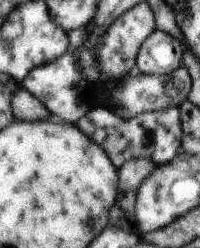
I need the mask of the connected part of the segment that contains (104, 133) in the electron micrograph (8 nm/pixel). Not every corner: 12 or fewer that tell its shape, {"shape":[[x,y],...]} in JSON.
{"shape":[[97,105],[77,121],[117,169],[182,151],[178,108],[125,119]]}

